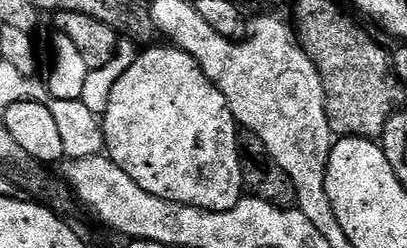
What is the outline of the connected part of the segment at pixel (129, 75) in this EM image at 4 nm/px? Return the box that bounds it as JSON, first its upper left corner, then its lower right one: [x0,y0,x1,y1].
[102,46,242,210]

